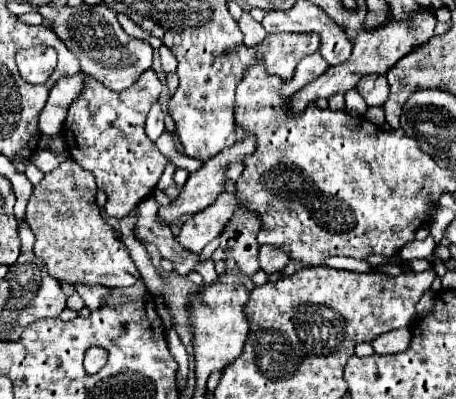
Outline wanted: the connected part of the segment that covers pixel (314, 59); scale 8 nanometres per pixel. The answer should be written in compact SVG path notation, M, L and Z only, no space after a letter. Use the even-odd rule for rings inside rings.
M315 51L313 55L307 55L307 59L301 59L301 63L295 69L293 79L289 79L281 93L283 95L293 95L299 89L303 89L307 83L311 83L313 79L317 79L321 73L325 73L329 69L329 63L319 55L319 51Z

